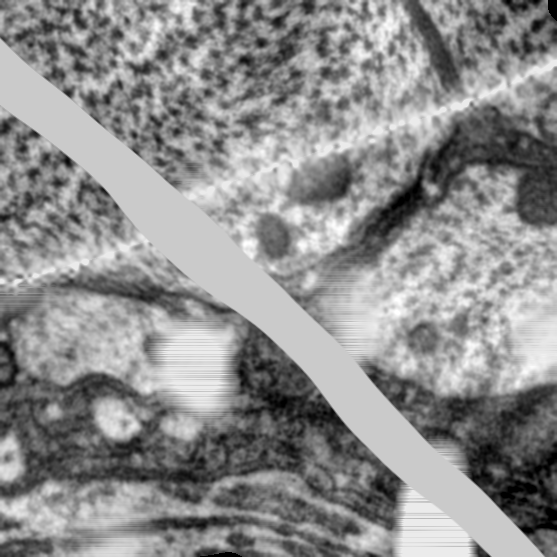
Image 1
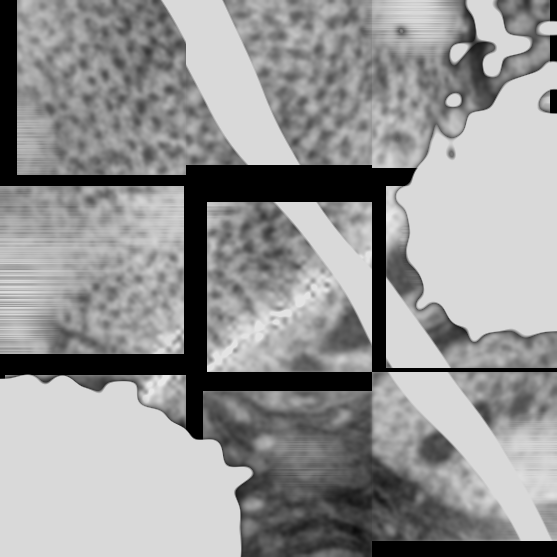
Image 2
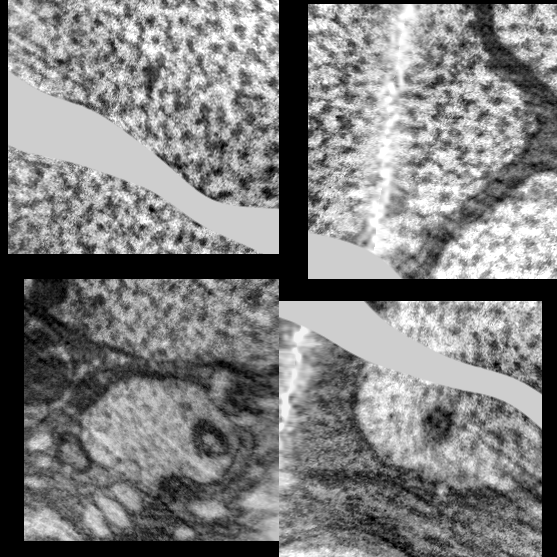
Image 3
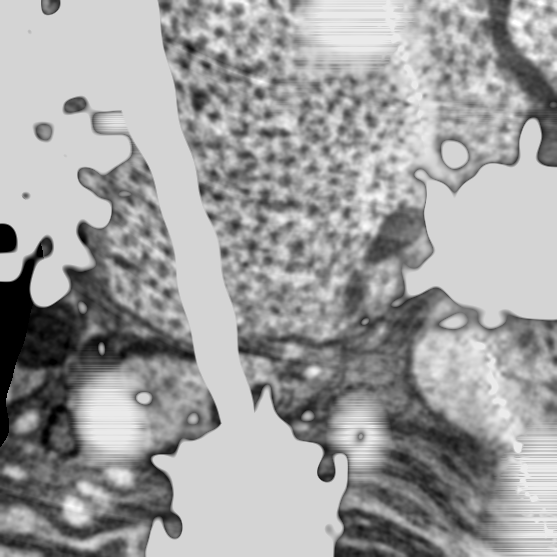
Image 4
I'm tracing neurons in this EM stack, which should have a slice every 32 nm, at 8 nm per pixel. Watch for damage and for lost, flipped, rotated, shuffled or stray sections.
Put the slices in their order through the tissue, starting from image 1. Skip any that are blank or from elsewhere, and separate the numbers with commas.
1, 2, 4, 3

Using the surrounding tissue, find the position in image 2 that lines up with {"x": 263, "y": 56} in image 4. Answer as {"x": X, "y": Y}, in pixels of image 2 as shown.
{"x": 193, "y": 103}

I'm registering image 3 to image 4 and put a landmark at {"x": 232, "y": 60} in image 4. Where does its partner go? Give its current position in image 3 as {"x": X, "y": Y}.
{"x": 176, "y": 28}

